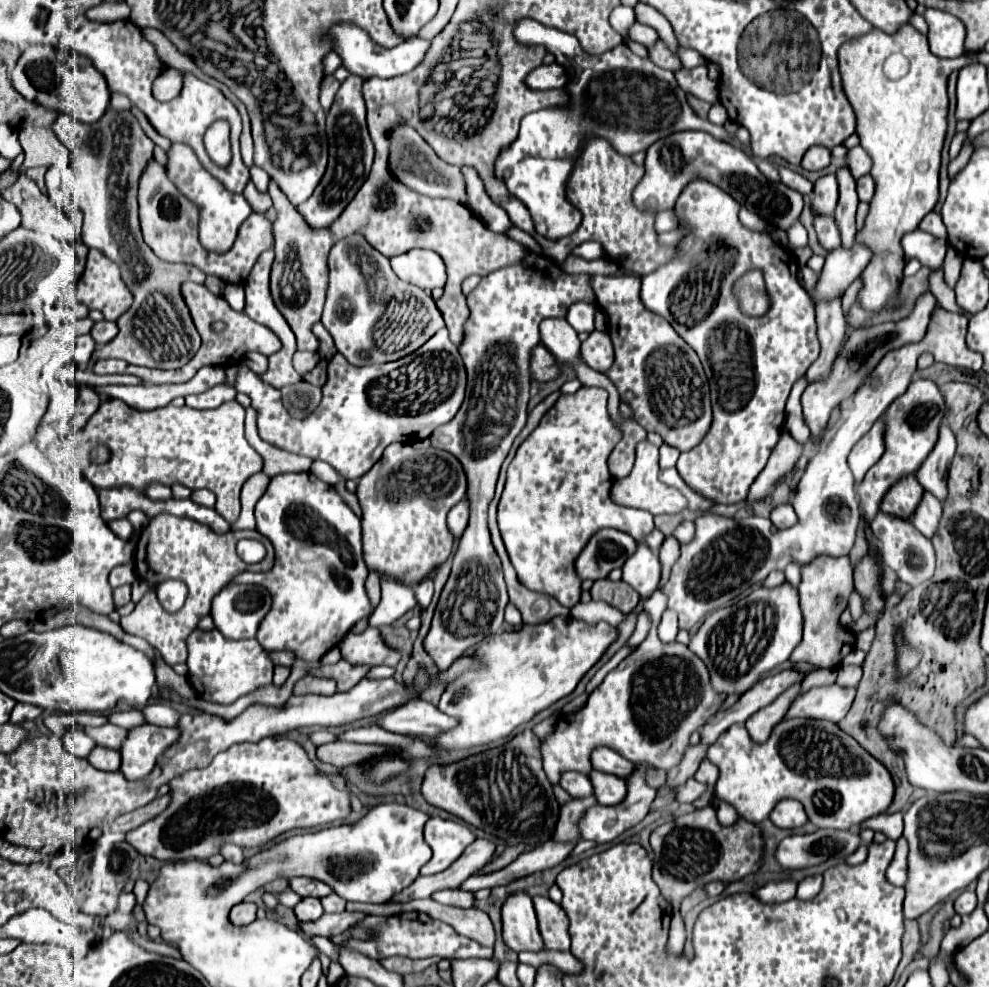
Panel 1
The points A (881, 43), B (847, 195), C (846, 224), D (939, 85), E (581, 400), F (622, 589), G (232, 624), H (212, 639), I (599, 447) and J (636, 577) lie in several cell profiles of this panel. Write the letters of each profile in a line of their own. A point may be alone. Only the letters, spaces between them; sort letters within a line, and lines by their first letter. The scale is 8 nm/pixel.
A D
B C
E I
F
G
H
J

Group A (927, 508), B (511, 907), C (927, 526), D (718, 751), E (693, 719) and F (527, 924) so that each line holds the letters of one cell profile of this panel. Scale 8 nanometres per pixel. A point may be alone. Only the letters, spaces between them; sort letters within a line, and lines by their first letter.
A C
B F
D
E

